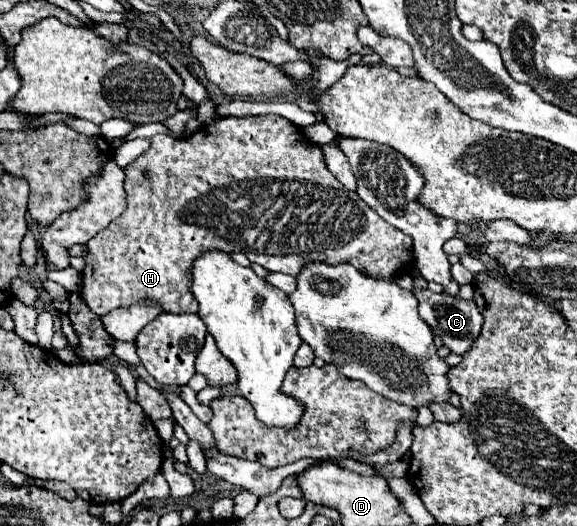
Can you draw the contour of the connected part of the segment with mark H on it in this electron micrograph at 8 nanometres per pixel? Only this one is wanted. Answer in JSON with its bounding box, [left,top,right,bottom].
[80,115,414,317]

